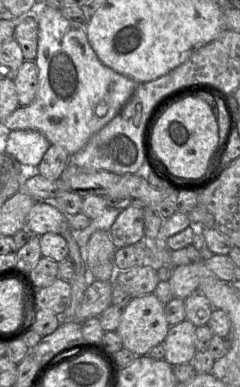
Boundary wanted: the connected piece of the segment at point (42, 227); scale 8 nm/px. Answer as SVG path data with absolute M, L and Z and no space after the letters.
M36 202L33 205L28 215L26 229L37 236L71 231L67 216L46 202Z

